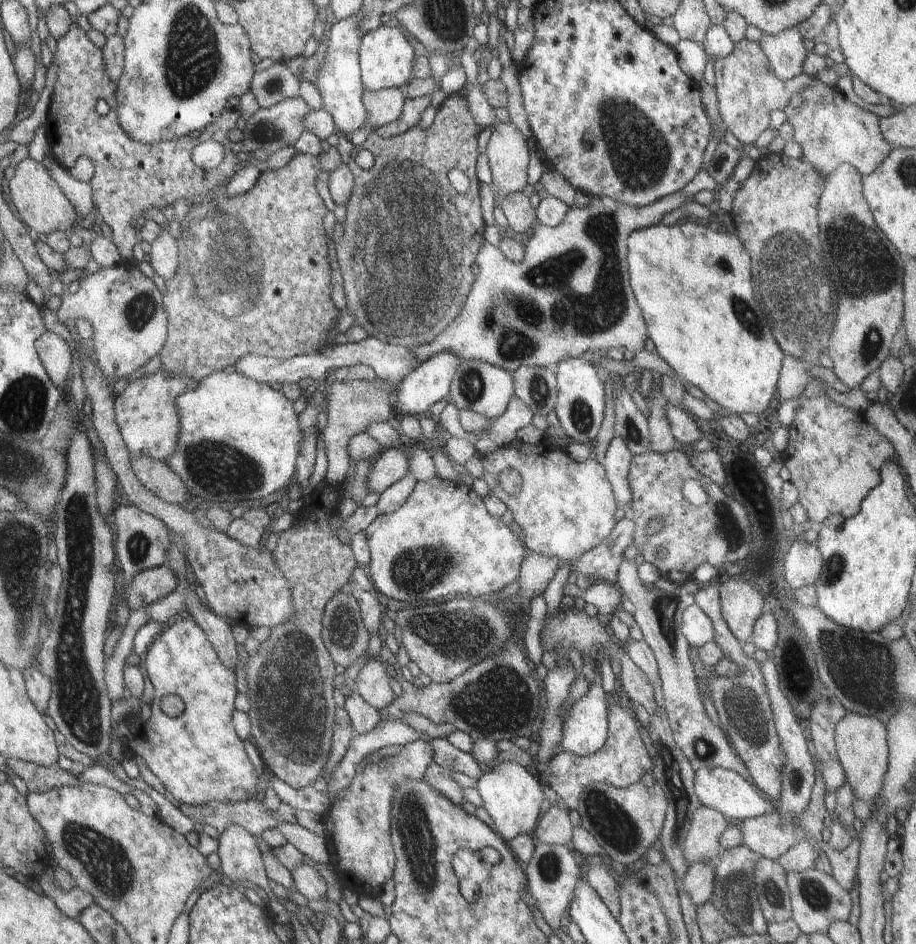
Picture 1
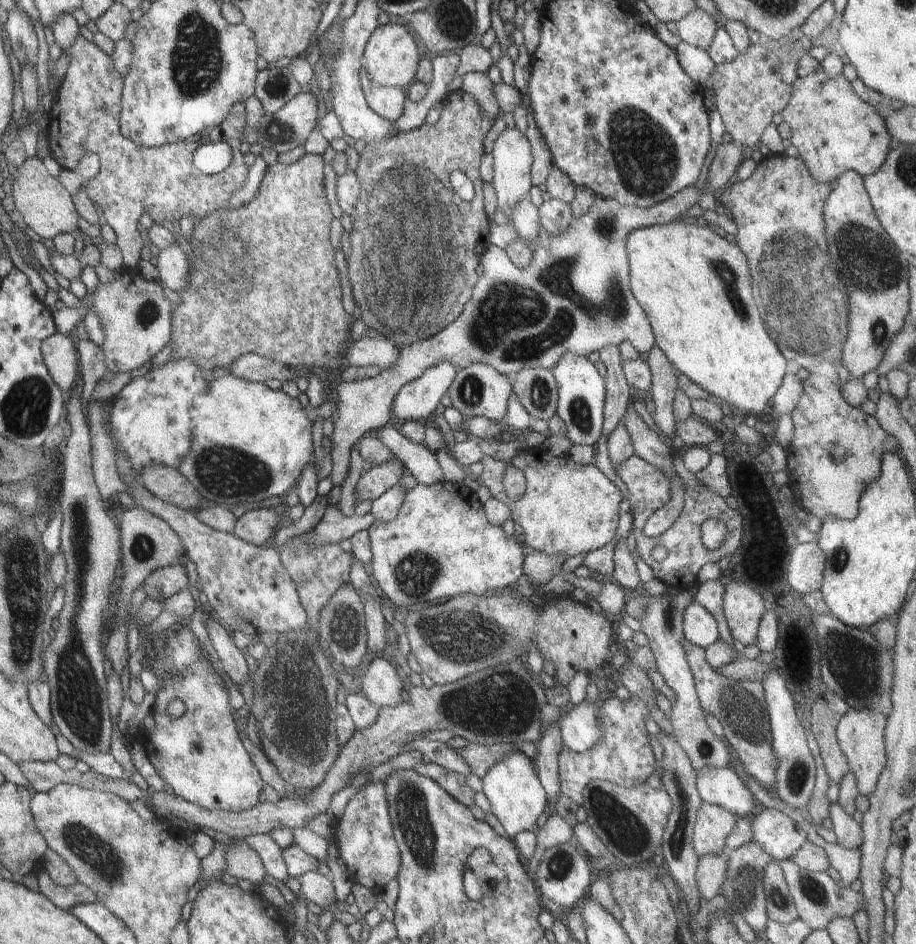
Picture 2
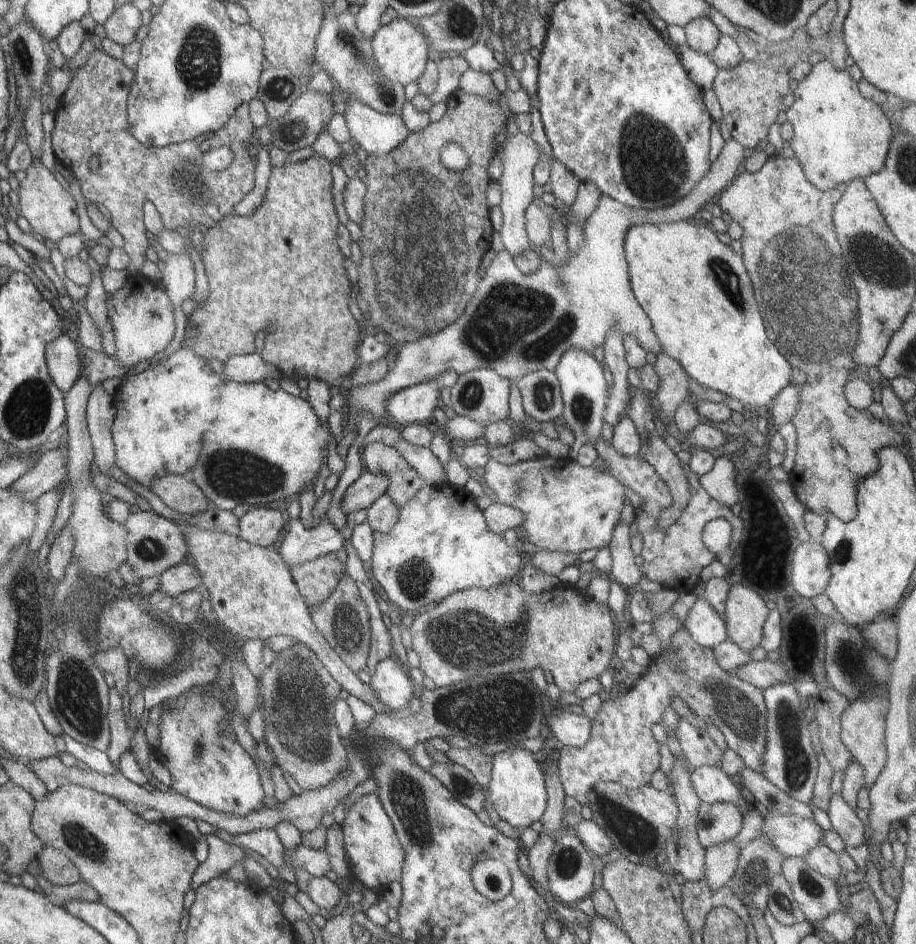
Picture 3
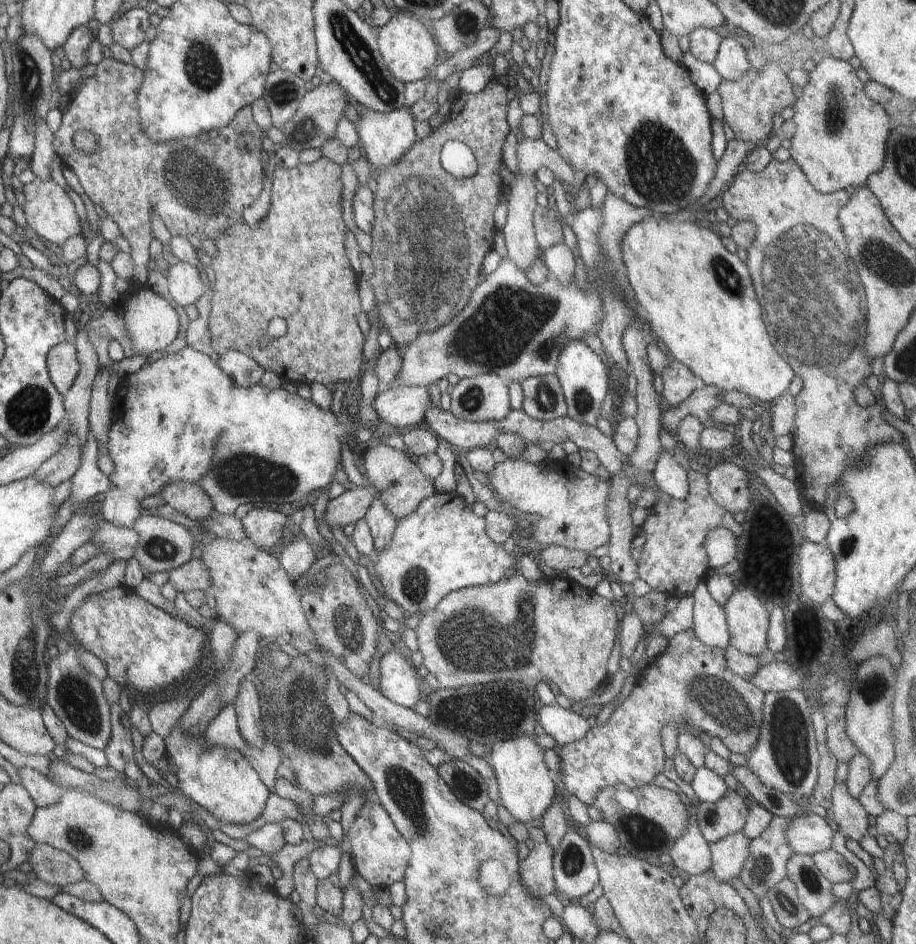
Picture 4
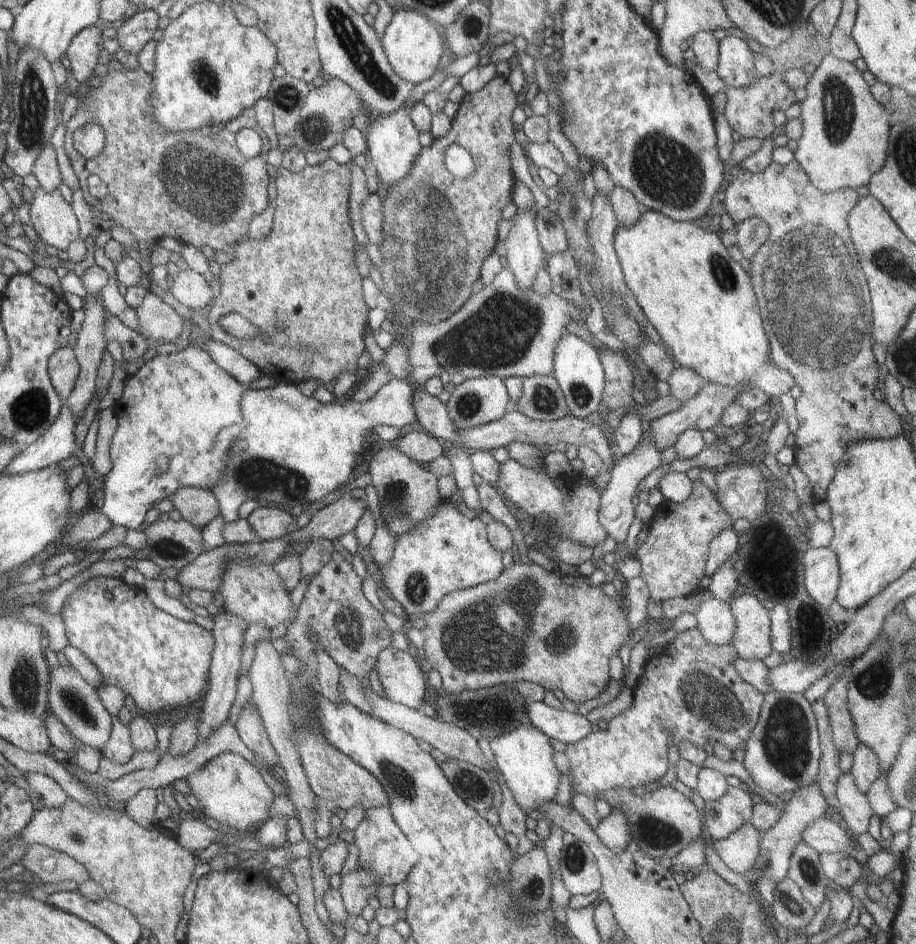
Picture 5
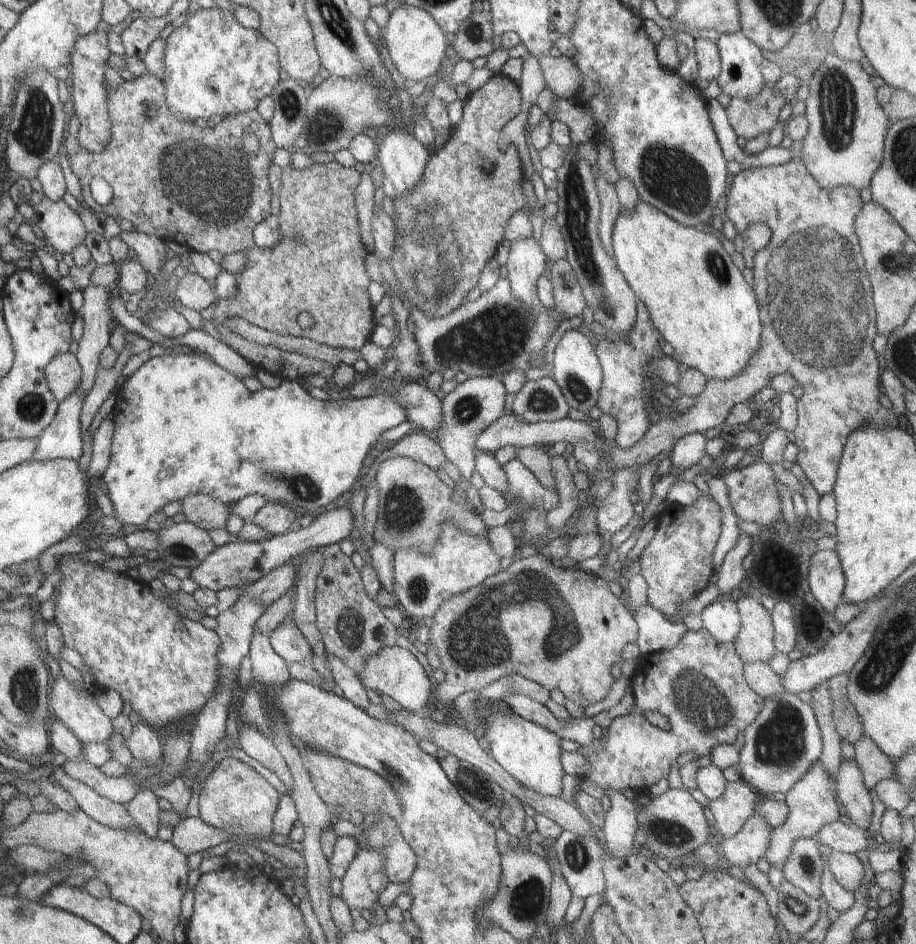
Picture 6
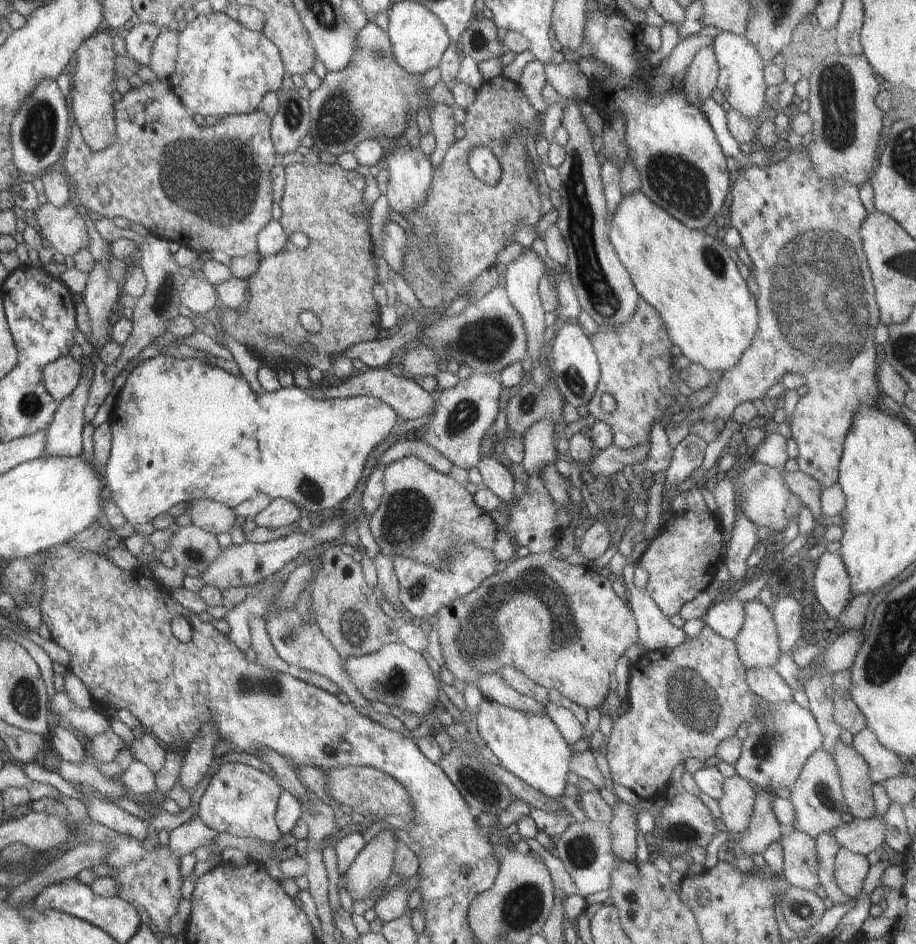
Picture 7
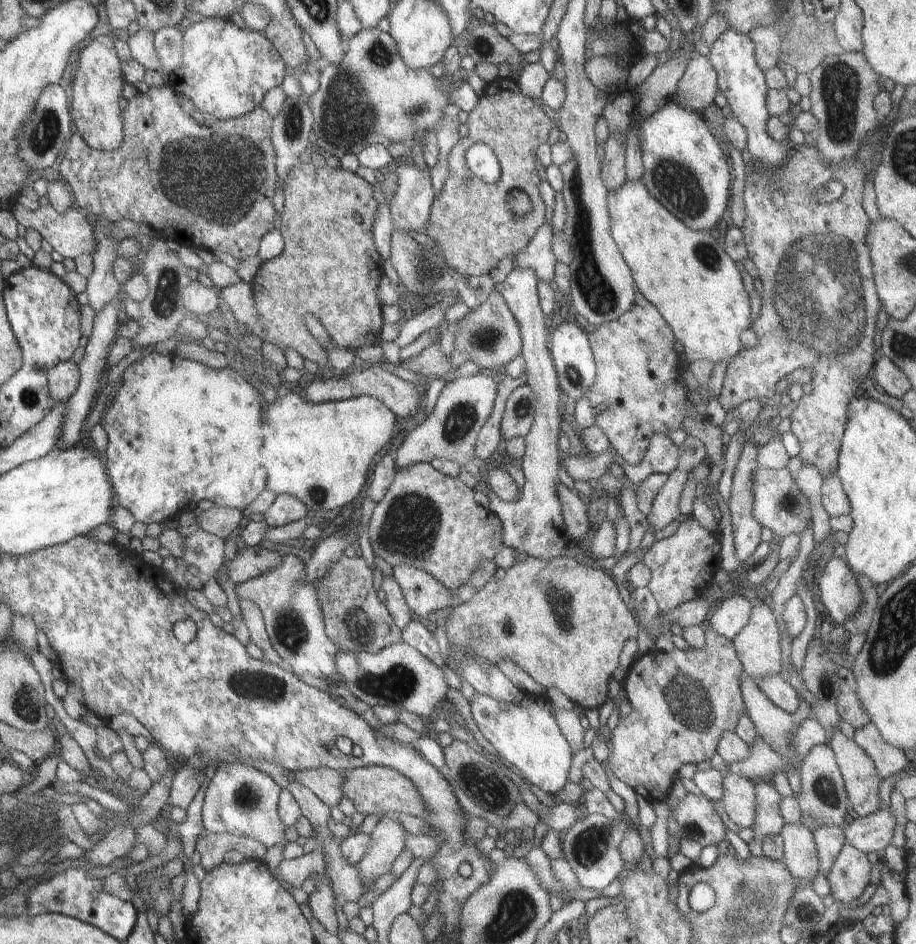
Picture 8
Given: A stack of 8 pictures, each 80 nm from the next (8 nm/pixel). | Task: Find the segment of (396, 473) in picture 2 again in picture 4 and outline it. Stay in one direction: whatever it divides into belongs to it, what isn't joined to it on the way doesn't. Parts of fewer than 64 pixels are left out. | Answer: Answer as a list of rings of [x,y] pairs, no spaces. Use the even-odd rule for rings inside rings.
[[[367,476],[365,478],[365,485],[369,483],[370,486],[347,490],[343,495],[328,501],[324,522],[330,530],[338,527],[343,529],[348,524],[354,524],[356,521],[365,518],[374,496],[377,496],[372,482]]]

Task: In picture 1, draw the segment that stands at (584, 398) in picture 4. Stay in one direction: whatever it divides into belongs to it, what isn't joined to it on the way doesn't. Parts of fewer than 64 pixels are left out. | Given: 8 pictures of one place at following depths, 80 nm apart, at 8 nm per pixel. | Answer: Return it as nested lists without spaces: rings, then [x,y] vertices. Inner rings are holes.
[[[581,357],[564,359],[553,369],[557,382],[554,414],[561,422],[561,429],[571,440],[592,445],[600,430],[605,411],[605,384],[599,377],[601,371]]]

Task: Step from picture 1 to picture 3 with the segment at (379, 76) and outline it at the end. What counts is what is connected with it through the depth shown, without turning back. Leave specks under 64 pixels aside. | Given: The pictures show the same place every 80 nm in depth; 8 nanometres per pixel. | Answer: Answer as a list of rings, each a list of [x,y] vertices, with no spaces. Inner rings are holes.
[[[397,17],[387,25],[382,25],[372,37],[372,48],[375,54],[374,63],[381,70],[384,76],[393,83],[401,84],[408,88],[410,83],[418,82],[425,73],[430,52],[429,42],[425,34],[416,24],[408,19]]]

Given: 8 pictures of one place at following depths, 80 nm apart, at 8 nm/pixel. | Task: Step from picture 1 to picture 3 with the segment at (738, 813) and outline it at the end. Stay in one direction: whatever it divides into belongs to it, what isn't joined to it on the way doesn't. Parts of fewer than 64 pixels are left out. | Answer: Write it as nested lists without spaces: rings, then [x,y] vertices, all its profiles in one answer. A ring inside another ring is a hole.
[[[714,765],[695,769],[691,781],[698,798],[705,803],[731,802],[743,811],[748,807],[732,779]]]

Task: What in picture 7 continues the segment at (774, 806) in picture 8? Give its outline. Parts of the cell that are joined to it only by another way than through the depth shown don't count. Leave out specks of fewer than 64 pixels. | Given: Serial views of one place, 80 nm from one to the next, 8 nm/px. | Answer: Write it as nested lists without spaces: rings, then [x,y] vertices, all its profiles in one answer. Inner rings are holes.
[[[759,789],[755,794],[755,803],[748,830],[742,833],[740,839],[729,842],[731,860],[742,852],[750,857],[752,854],[763,854],[764,849],[771,842],[781,839],[784,829],[774,814],[773,798],[774,793],[764,789]]]

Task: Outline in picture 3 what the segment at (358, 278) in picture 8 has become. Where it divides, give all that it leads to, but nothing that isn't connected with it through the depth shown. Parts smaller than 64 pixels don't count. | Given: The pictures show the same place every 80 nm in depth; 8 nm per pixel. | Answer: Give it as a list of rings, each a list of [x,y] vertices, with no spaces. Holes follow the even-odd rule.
[[[315,154],[306,161],[286,162],[282,167],[273,166],[264,202],[254,211],[254,214],[247,217],[241,217],[238,214],[227,216],[219,223],[220,225],[216,225],[213,230],[208,232],[208,234],[212,234],[212,238],[208,238],[208,252],[200,257],[204,258],[203,265],[209,281],[210,295],[207,304],[202,307],[199,306],[199,308],[197,305],[190,318],[187,318],[185,340],[182,342],[182,346],[192,349],[198,356],[205,358],[205,361],[216,360],[223,363],[232,355],[251,355],[256,352],[254,346],[256,334],[261,330],[271,330],[259,356],[268,364],[274,365],[283,376],[296,381],[302,378],[315,378],[326,384],[337,384],[338,378],[352,374],[356,366],[360,364],[357,350],[363,335],[361,324],[352,317],[348,307],[351,285],[346,275],[346,269],[344,269],[345,256],[340,251],[336,241],[337,228],[340,222],[336,211],[334,211],[332,175],[330,174],[332,165],[328,159]]]

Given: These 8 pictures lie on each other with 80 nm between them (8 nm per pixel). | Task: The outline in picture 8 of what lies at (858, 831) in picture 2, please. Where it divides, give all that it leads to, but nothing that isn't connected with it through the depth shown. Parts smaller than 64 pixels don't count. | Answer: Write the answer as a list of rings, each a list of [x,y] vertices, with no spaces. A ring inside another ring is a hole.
[[[840,728],[831,732],[828,746],[834,751],[850,805],[861,817],[878,812],[878,786],[882,780],[872,759]]]

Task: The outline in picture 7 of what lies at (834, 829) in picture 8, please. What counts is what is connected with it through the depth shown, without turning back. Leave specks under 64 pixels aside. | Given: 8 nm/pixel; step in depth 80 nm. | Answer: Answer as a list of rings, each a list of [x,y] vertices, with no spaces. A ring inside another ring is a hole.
[[[832,831],[820,833],[815,838],[818,859],[819,884],[824,888],[833,904],[848,902],[850,899],[840,888],[835,879],[835,858],[842,848]]]

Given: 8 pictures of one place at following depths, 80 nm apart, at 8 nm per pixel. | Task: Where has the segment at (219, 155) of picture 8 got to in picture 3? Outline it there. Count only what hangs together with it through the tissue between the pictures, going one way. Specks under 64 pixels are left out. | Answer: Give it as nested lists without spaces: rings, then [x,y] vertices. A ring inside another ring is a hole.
[[[96,48],[86,64],[76,70],[76,76],[62,95],[58,109],[54,112],[56,119],[55,129],[51,134],[52,148],[58,162],[74,174],[83,196],[93,205],[102,204],[110,212],[110,222],[123,236],[125,245],[122,248],[130,259],[126,270],[128,275],[138,275],[148,260],[146,250],[149,244],[142,210],[146,200],[152,201],[160,213],[164,228],[173,233],[176,233],[178,228],[191,229],[200,226],[204,226],[201,230],[213,230],[227,216],[236,215],[235,206],[255,189],[255,165],[252,162],[254,157],[248,153],[248,147],[255,142],[256,128],[251,123],[248,105],[236,108],[229,122],[220,127],[212,137],[203,136],[192,141],[192,144],[182,141],[170,143],[165,147],[146,146],[132,136],[127,121],[127,98],[130,85],[135,78],[134,72],[121,60],[116,60]],[[218,147],[228,147],[235,154],[235,158],[234,164],[216,172],[211,171],[203,163],[203,158],[205,153]],[[93,157],[99,160],[96,170],[92,170],[89,165]]]

